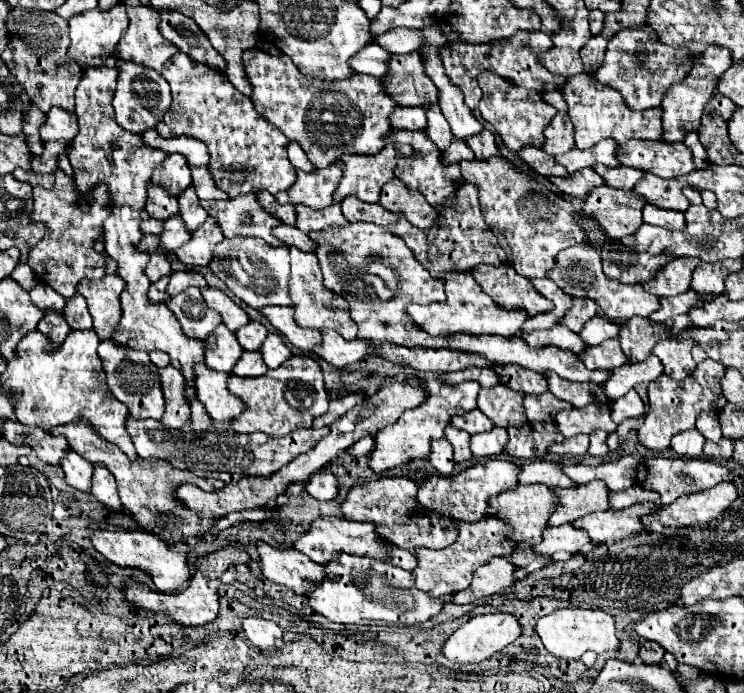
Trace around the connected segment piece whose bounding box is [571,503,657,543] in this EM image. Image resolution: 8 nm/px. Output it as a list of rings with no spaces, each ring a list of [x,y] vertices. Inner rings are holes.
[[[641,503],[617,511],[609,509],[609,511],[585,515],[583,519],[575,519],[571,525],[575,529],[585,531],[593,543],[615,543],[627,539],[633,533],[643,531],[639,517],[651,513],[655,507],[657,507],[655,503]]]

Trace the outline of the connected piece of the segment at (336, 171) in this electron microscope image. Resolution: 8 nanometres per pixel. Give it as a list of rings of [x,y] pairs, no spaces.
[[[331,165],[311,173],[297,171],[297,181],[291,189],[281,191],[277,197],[279,203],[303,203],[309,207],[329,207],[333,203],[333,193],[343,177],[341,167]]]

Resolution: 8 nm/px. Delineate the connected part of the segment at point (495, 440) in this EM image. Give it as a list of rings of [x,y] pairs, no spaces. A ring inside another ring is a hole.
[[[493,427],[487,433],[471,435],[471,453],[477,459],[495,457],[505,449],[505,443],[507,443],[507,429]]]

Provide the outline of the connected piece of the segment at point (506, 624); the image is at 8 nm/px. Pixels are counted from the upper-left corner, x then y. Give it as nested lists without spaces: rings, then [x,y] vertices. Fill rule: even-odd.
[[[495,613],[495,615],[479,615],[469,619],[465,625],[461,625],[455,633],[449,635],[449,639],[443,645],[443,655],[451,663],[481,663],[489,659],[493,653],[501,651],[509,643],[513,643],[521,635],[519,623],[509,613]]]

